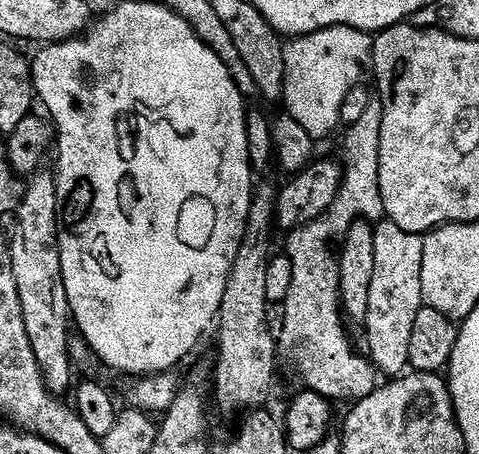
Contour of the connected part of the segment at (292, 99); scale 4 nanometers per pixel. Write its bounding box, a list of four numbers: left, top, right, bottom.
[281,27,373,141]

